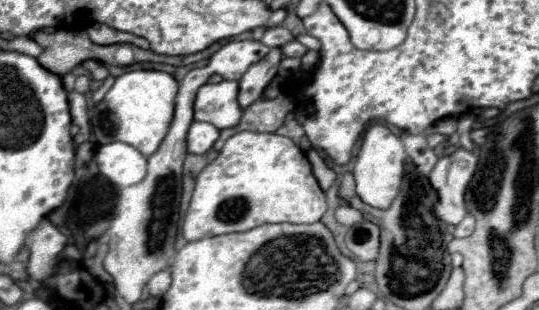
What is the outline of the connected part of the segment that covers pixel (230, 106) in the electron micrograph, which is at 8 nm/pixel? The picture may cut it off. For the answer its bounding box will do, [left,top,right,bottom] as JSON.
[195,80,243,130]

